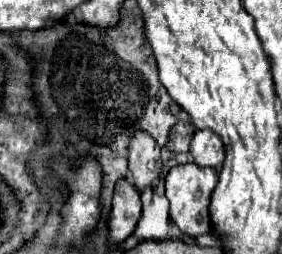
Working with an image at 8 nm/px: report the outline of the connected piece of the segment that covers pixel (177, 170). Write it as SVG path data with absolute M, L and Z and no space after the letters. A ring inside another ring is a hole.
M182 164L174 166L166 176L166 198L170 202L170 220L180 228L182 234L188 234L192 238L212 232L210 220L208 220L208 202L210 194L218 182L218 174L212 168L200 168L196 164Z

